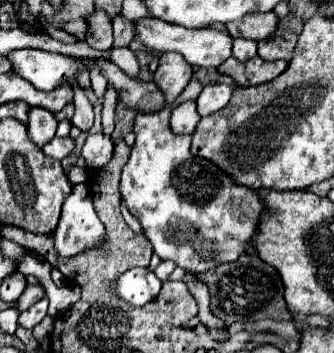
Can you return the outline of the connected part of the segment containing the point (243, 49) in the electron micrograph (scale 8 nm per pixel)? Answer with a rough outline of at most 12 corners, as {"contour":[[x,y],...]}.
{"contour":[[233,39],[233,57],[247,61],[257,57],[257,41]]}

